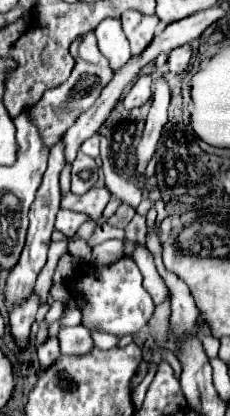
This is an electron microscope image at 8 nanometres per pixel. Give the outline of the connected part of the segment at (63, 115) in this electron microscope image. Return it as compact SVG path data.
M92 30L86 32L82 38L78 38L70 46L70 54L76 60L72 76L62 86L48 90L42 96L42 100L38 104L34 104L30 110L30 118L34 118L34 124L42 130L42 138L44 138L46 146L54 146L54 142L58 142L62 138L62 134L74 124L74 118L78 118L78 114L82 114L82 110L88 110L94 104L94 100L98 98L102 88L112 78L112 68L108 64L108 58L98 50L96 36Z

